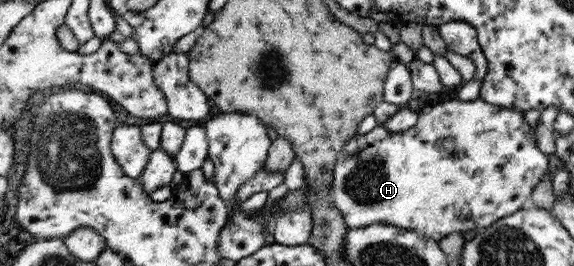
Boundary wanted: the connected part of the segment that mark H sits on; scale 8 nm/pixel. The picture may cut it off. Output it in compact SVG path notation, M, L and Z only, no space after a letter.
M456 98L446 99L442 103L438 103L430 108L429 112L420 115L420 118L412 129L407 132L392 132L379 126L370 130L367 134L354 136L347 146L339 153L336 159L334 174L330 182L330 190L332 191L332 203L343 213L346 218L347 227L364 228L374 223L386 223L396 225L400 228L412 229L421 235L432 237L432 240L439 241L452 232L468 232L474 228L480 230L490 227L497 220L506 216L515 214L516 211L529 205L530 196L534 187L540 184L544 175L548 172L548 157L541 151L536 143L536 130L532 125L528 125L523 111L512 108L504 108L499 105L489 103L480 98L473 101L463 101Z

